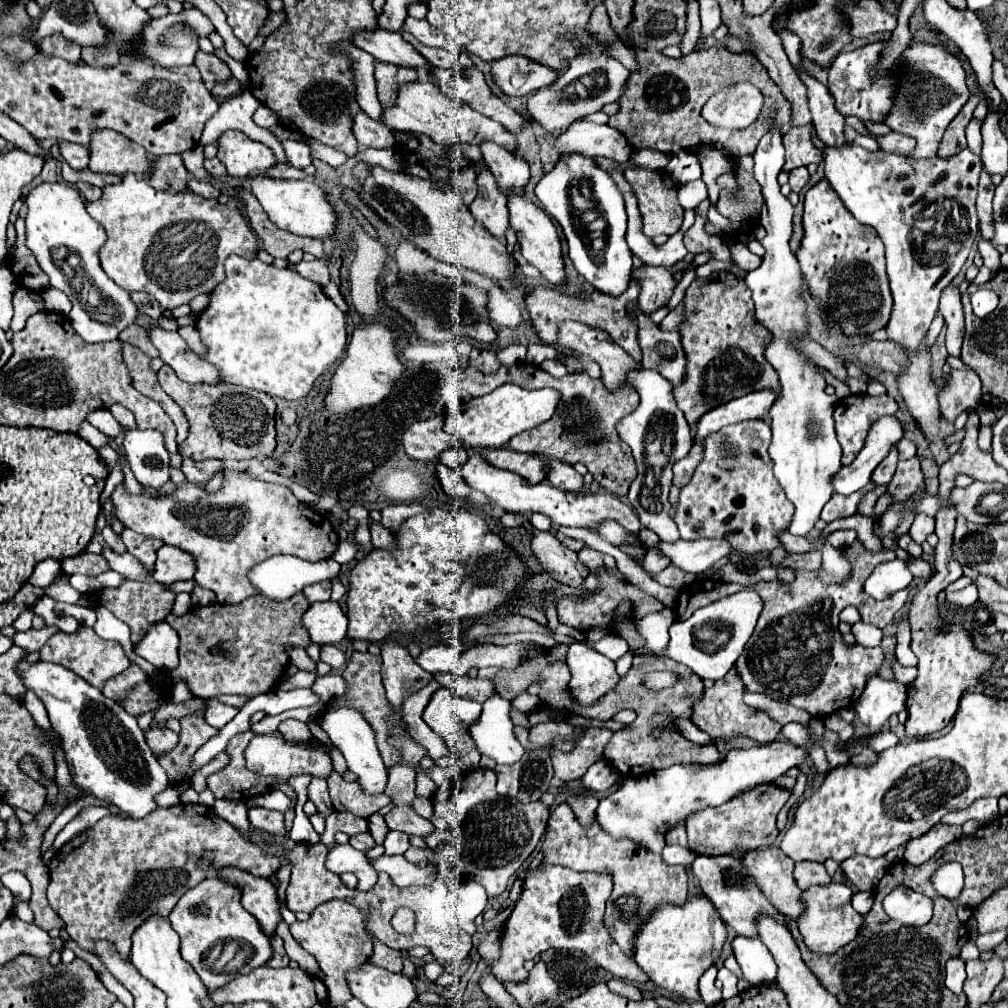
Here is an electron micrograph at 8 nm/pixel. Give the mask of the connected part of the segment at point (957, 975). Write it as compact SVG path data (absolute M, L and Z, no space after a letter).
M952 958L946 966L946 988L952 990L954 994L962 994L964 978L966 978L964 962L960 958Z

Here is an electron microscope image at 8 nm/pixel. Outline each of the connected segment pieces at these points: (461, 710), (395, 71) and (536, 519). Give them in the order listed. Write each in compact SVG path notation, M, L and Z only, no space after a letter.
M456 696L456 714L462 722L466 724L472 724L482 712L482 704L474 702L474 700L466 700L466 698L460 698Z
M376 62L376 88L378 98L384 102L392 102L392 94L396 94L396 86L400 82L412 82L412 80L426 80L426 72L420 68L406 68L406 66L394 66L388 62Z
M533 513L530 516L530 523L533 527L535 527L538 530L542 530L542 531L550 531L551 530L551 520L541 514L541 513Z

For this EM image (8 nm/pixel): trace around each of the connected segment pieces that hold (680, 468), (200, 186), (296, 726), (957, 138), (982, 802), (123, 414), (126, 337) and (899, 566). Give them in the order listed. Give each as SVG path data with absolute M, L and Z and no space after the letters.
M694 444L692 446L692 452L684 458L684 460L678 460L674 462L672 466L672 472L674 472L674 486L686 486L696 470L696 466L700 464L700 458L704 458L704 446L702 444Z
M188 180L190 184L190 190L194 192L194 194L200 194L200 196L206 196L206 198L216 198L218 194L220 194L220 190L216 190L216 188L212 188L210 184L206 184L206 182L198 182L198 180Z
M284 720L280 722L278 730L282 732L284 738L290 738L290 740L312 740L312 734L308 730L308 726L300 720Z
M970 96L970 100L966 102L966 106L960 110L960 114L950 122L948 130L944 132L944 138L940 142L938 154L940 156L952 156L956 152L960 152L966 146L966 138L964 138L964 128L966 124L972 120L972 112L978 104L978 96Z
M978 798L974 804L970 804L960 814L946 814L942 822L946 824L964 824L966 820L978 820L980 826L986 826L988 822L994 822L1000 816L998 812L998 798Z
M112 404L108 410L112 412L112 416L114 416L120 424L126 424L126 426L130 426L130 428L136 428L134 414L132 414L128 408L124 408L122 404Z
M132 324L130 328L126 328L126 330L120 334L120 340L124 340L124 342L130 342L130 344L138 346L138 348L140 348L146 356L150 356L150 358L158 356L158 354L152 350L152 344L148 342L148 336L144 334L144 328L142 328L142 326L138 326L138 324Z
M896 558L892 562L884 562L876 566L876 570L866 580L864 590L874 600L886 600L898 590L908 588L910 582L912 582L912 572L906 568L906 564L900 558Z

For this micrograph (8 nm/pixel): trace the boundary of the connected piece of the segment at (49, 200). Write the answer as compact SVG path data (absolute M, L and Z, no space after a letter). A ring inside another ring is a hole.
M44 182L44 184L38 184L36 188L32 188L28 194L26 194L26 208L28 208L28 218L26 218L26 246L34 252L40 268L48 274L50 278L50 286L52 288L58 288L62 290L74 304L72 312L68 314L68 320L72 324L72 328L76 330L76 334L80 334L86 342L110 342L110 340L116 340L118 334L130 326L136 316L138 316L138 310L136 306L130 302L130 294L122 288L118 288L106 274L104 270L100 268L100 262L96 258L96 250L104 244L106 240L106 234L104 234L104 228L94 220L90 218L90 214L86 212L84 208L84 200L82 196L70 188L70 186L60 186L58 182L50 184L50 182ZM64 250L68 252L74 252L78 254L80 262L82 262L82 270L84 274L90 278L92 286L98 288L98 292L114 304L116 308L116 316L112 322L108 324L100 324L98 320L94 320L86 306L82 304L82 300L76 296L76 290L72 288L70 284L70 278L64 274L62 270L62 262L64 262Z

